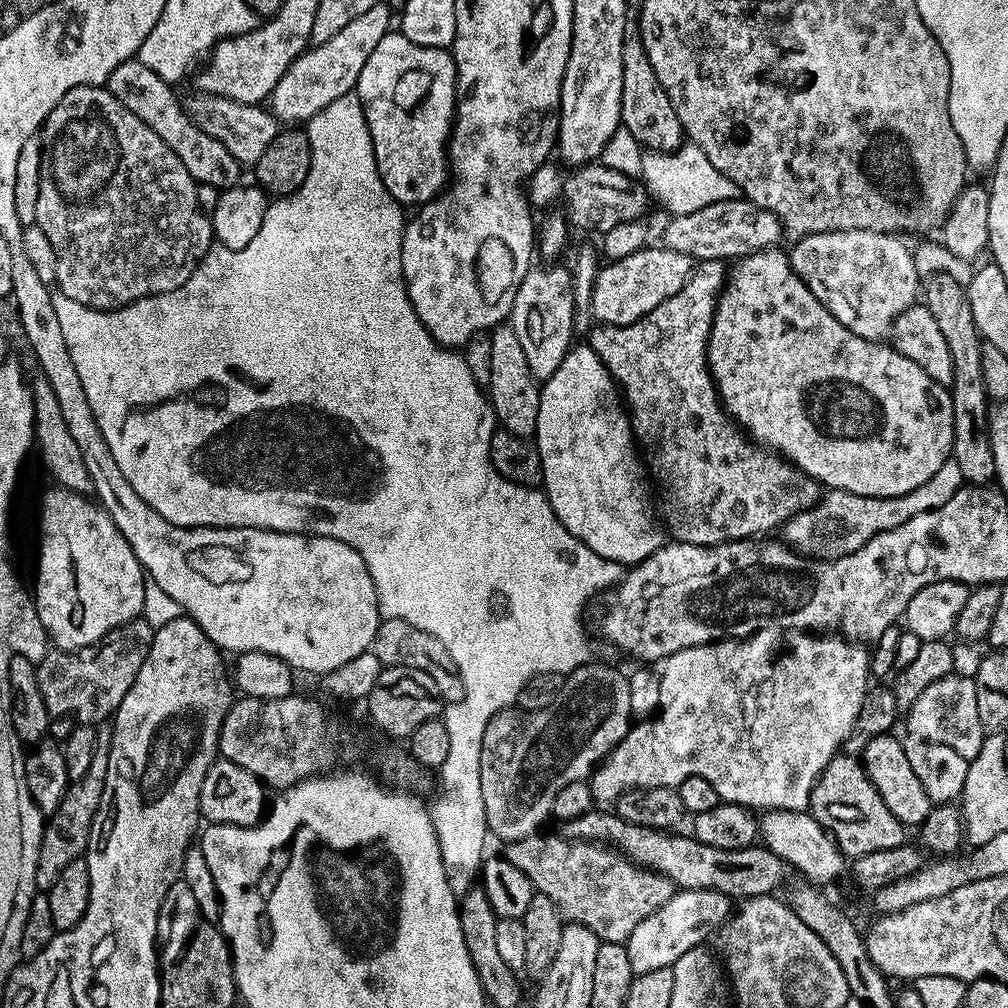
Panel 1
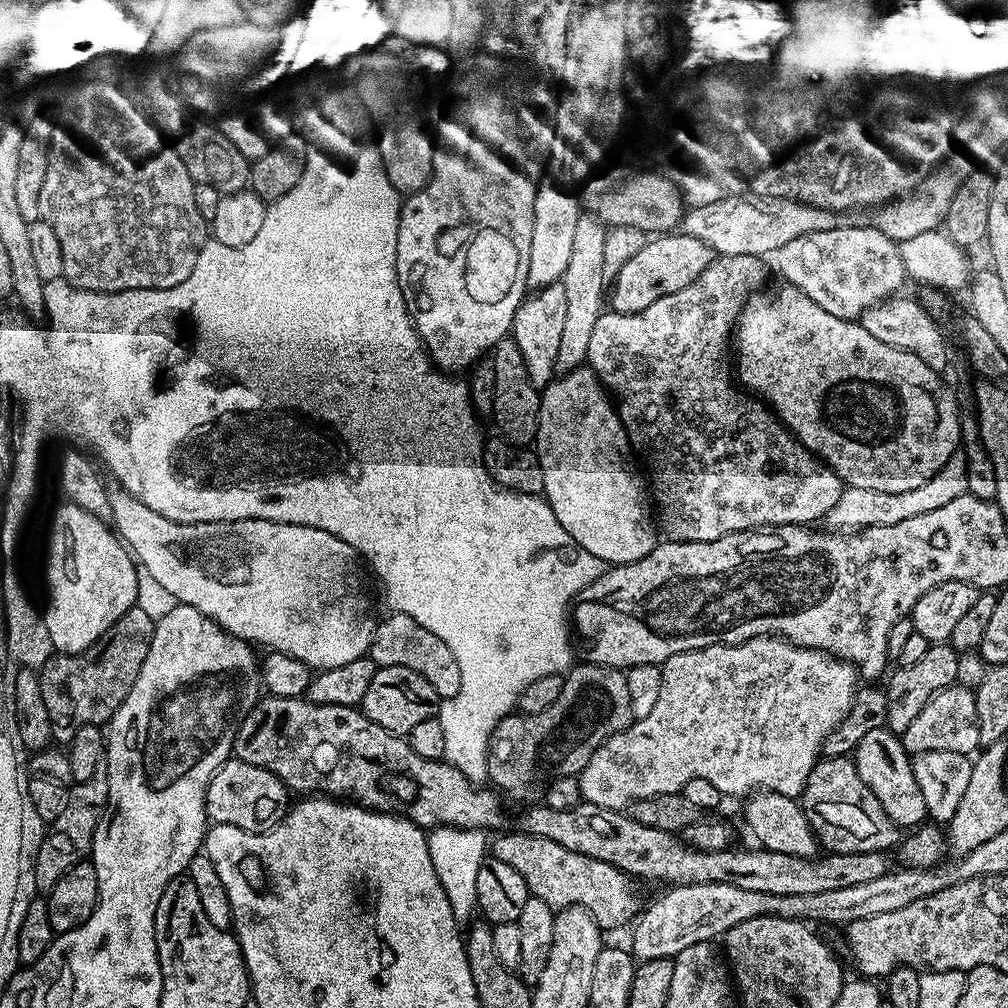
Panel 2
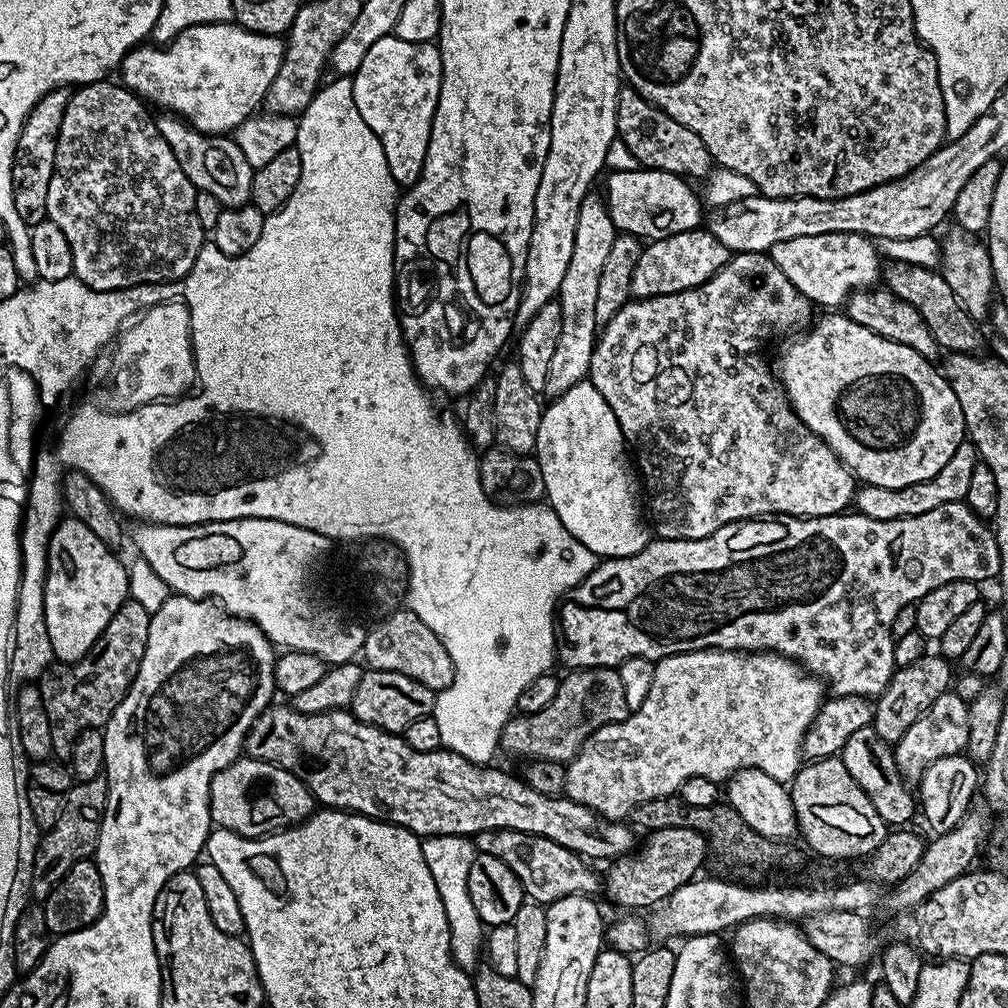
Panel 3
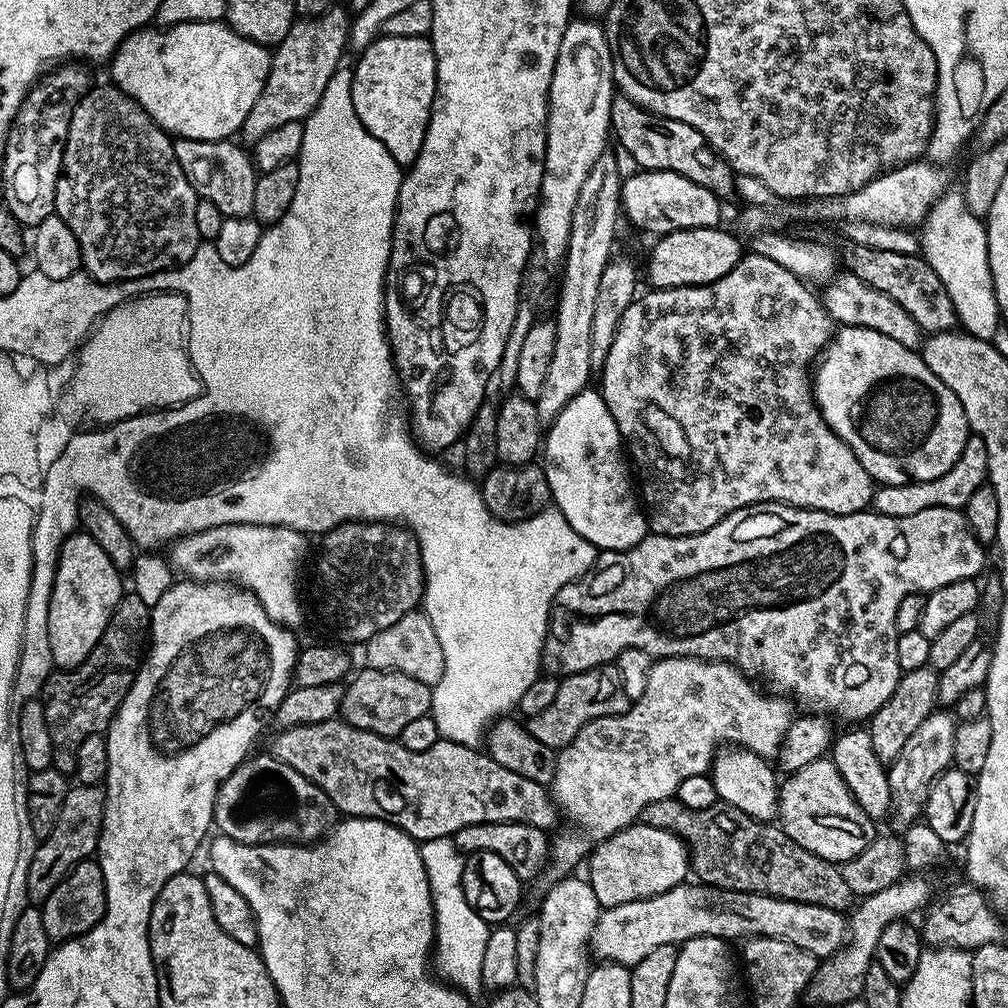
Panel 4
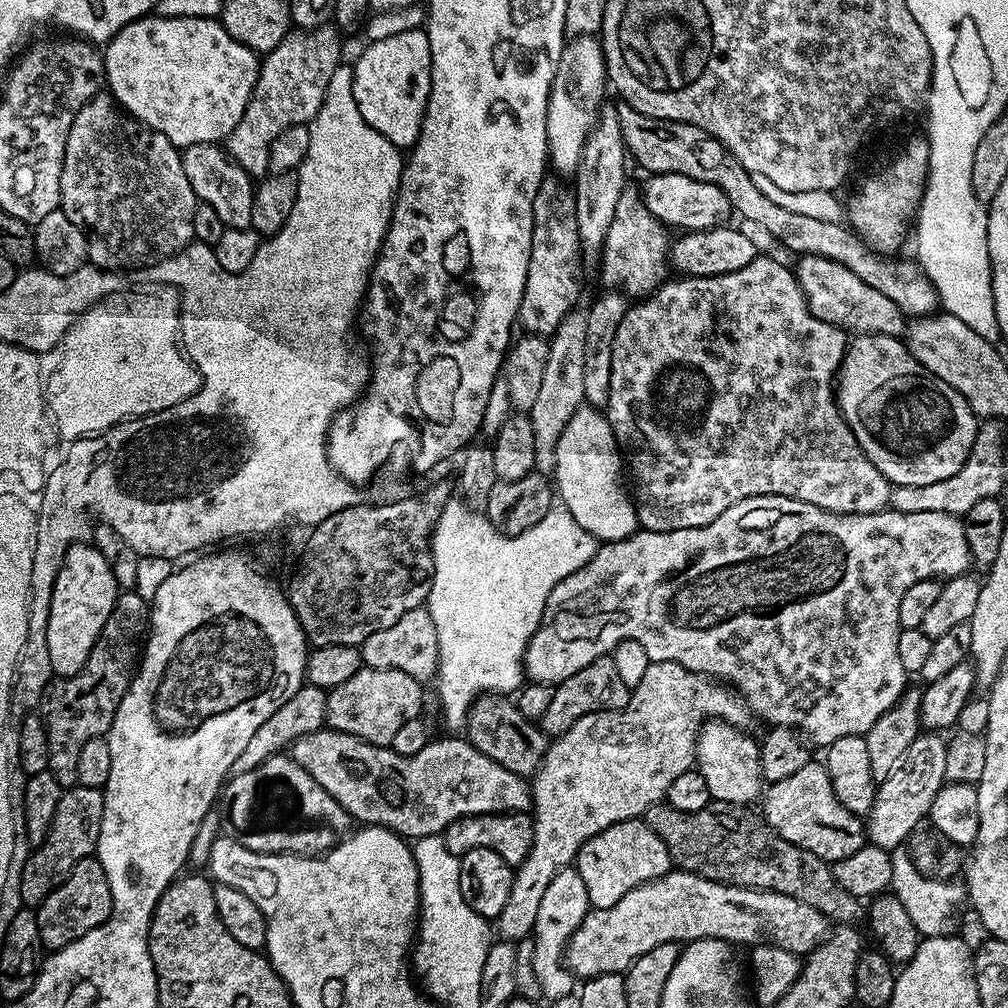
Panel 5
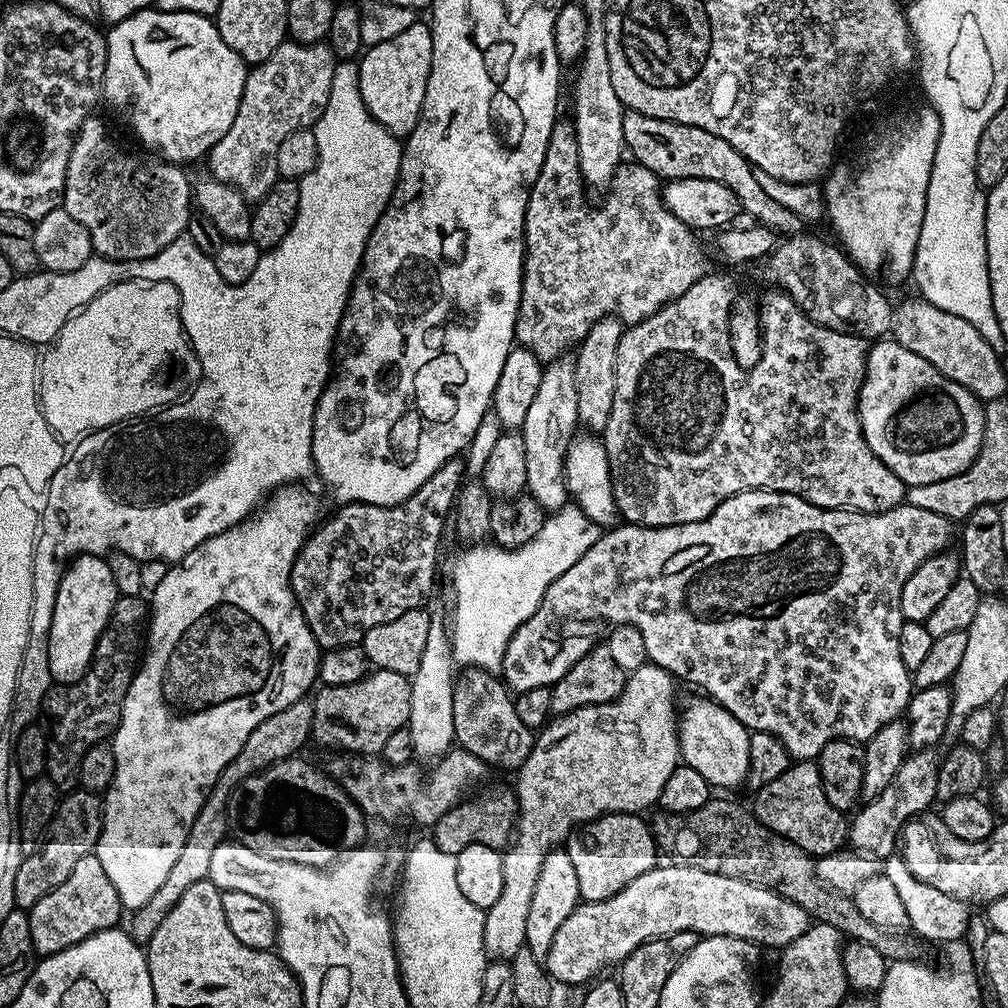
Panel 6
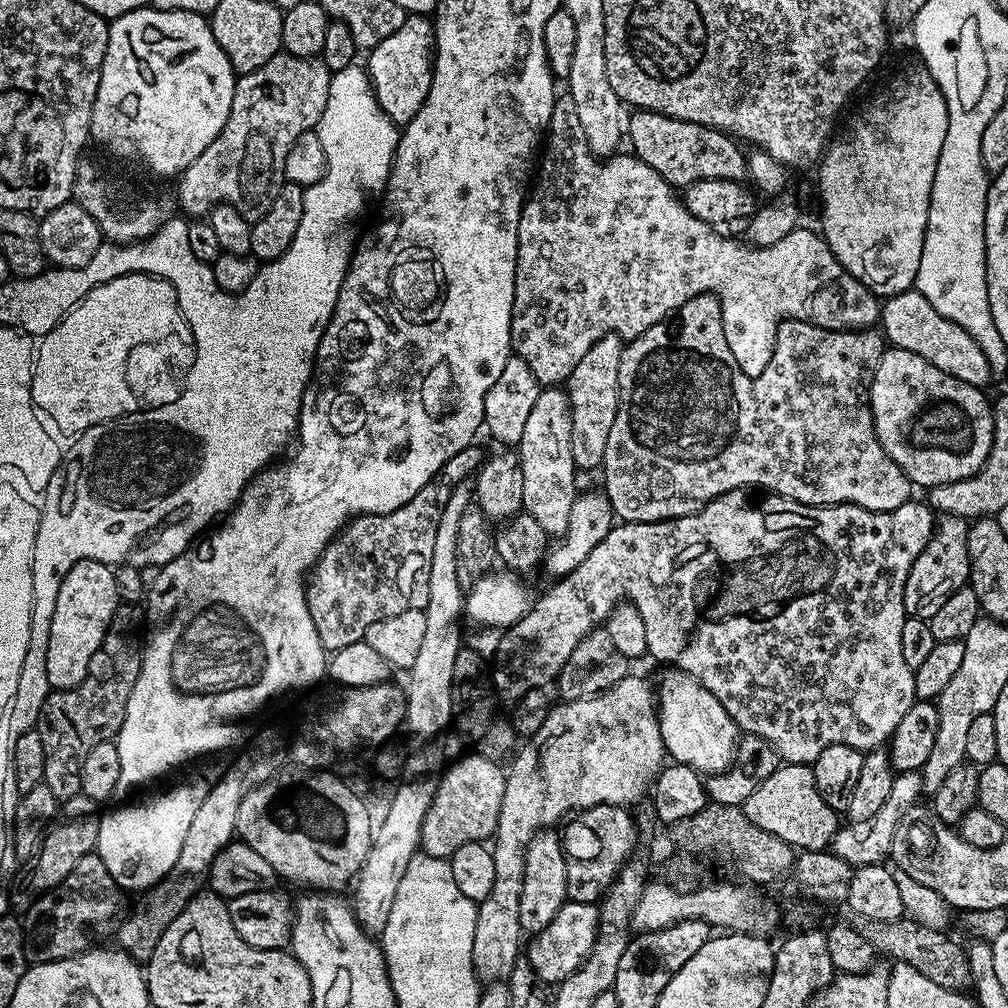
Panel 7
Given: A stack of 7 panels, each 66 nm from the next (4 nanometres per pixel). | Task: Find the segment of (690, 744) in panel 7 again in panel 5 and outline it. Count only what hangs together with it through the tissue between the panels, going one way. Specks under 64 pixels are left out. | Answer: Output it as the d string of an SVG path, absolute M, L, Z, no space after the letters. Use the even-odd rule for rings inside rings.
M710 720L700 727L696 733L695 767L706 778L706 786L710 786L713 801L722 804L751 805L751 800L759 801L762 796L762 777L760 774L760 746L755 739L744 733L739 727L728 724L724 720Z

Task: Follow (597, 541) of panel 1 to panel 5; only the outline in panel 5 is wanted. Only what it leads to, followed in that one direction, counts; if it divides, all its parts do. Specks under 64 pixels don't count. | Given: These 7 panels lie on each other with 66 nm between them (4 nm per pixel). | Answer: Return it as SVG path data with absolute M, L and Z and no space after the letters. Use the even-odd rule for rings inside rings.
M582 406L572 415L570 422L566 422L566 430L562 430L562 438L558 438L550 476L559 503L570 510L574 522L578 522L578 526L597 541L621 540L638 531L636 506L626 487L622 453L603 411Z

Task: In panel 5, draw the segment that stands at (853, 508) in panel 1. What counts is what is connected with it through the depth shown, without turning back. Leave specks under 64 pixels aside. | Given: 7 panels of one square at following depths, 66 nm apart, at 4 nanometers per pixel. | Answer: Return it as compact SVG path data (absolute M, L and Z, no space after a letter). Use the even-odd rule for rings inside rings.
M985 419L977 427L974 446L958 474L942 478L942 482L930 482L930 486L893 487L888 499L891 511L902 514L950 514L964 517L982 498L999 497L1004 488L1004 428L1001 421Z

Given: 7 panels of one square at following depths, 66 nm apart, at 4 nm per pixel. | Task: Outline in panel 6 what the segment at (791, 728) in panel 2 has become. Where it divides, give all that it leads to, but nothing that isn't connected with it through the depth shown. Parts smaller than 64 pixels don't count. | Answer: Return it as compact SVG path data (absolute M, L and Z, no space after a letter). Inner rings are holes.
M646 663L638 670L627 673L624 681L624 689L618 700L611 700L598 706L586 706L573 712L565 712L549 719L544 725L542 731L536 736L534 746L530 750L530 758L515 773L516 784L514 791L516 794L516 807L518 815L516 818L516 831L503 853L504 861L502 862L502 894L494 901L494 906L490 906L484 913L484 925L482 926L482 938L484 939L484 949L488 952L489 957L496 962L511 962L514 954L518 954L520 948L525 947L524 939L526 938L526 917L530 911L530 898L534 896L534 886L540 877L542 862L546 854L553 851L557 846L563 845L568 837L573 835L581 826L589 824L592 820L597 820L600 816L605 816L611 812L634 812L643 813L643 808L648 808L651 804L655 805L662 794L662 786L666 786L670 774L681 763L680 754L680 734L678 731L678 704L676 708L676 687L677 681L671 676L665 668L660 668L654 663Z

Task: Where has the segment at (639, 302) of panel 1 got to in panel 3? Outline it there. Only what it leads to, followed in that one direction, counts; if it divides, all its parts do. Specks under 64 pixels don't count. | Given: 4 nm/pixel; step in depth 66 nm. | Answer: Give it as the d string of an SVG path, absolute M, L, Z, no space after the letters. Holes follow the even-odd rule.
M706 230L683 232L651 241L638 258L638 266L634 266L632 296L637 300L649 300L697 288L702 286L702 282L718 274L718 270L726 266L729 258L728 248L722 246L722 242L718 242L718 238L714 238Z

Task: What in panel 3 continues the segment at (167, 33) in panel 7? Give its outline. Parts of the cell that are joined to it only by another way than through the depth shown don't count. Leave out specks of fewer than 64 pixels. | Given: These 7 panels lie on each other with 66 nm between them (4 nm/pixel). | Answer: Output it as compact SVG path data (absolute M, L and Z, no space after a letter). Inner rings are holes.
M225 22L190 26L176 36L171 44L144 47L148 46L137 46L124 55L118 69L119 75L124 75L124 87L135 92L149 105L157 104L165 113L187 120L199 132L219 136L239 128L243 120L247 120L263 105L270 82L274 82L284 61L286 44L280 36L263 36L241 28L235 22Z

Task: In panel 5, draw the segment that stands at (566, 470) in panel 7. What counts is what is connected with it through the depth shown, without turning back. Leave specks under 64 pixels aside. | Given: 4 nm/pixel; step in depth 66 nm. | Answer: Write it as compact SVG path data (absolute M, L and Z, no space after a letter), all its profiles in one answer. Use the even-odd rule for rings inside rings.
M573 310L569 312L568 317L560 323L548 345L542 387L540 387L538 398L534 401L530 413L534 426L535 471L541 474L551 473L556 457L558 438L562 438L562 430L566 430L566 422L570 422L572 415L585 403L582 372L586 370L587 322L587 311Z

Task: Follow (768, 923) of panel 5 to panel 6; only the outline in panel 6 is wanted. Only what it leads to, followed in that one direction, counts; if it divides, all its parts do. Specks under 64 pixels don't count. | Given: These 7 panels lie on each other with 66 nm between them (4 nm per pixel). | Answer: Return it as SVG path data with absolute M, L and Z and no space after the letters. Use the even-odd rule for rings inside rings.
M668 862L665 868L657 866L634 878L634 882L608 900L577 904L570 918L562 922L558 934L554 934L554 942L550 942L550 950L542 957L542 963L557 985L587 985L603 973L600 971L607 964L619 966L628 955L638 950L638 946L654 938L695 932L700 938L729 936L749 940L764 950L783 950L790 942L806 934L809 923L810 918L802 906L769 888Z

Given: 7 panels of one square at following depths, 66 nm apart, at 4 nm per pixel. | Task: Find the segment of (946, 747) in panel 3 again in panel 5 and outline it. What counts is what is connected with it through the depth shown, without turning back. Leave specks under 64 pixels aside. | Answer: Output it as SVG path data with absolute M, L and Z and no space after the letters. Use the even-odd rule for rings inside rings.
M925 731L923 734L916 736L914 742L906 749L906 754L902 754L902 762L894 766L892 773L879 781L874 806L869 810L866 817L866 836L873 845L880 848L891 850L903 845L908 839L907 836L919 826L920 823L929 819L934 798L938 790L943 788L946 783L946 740L943 735Z

